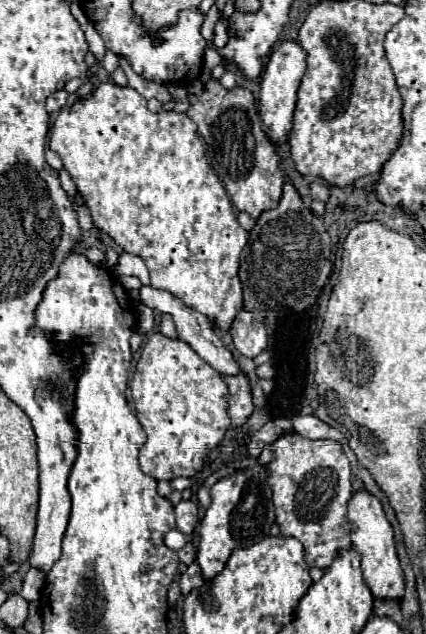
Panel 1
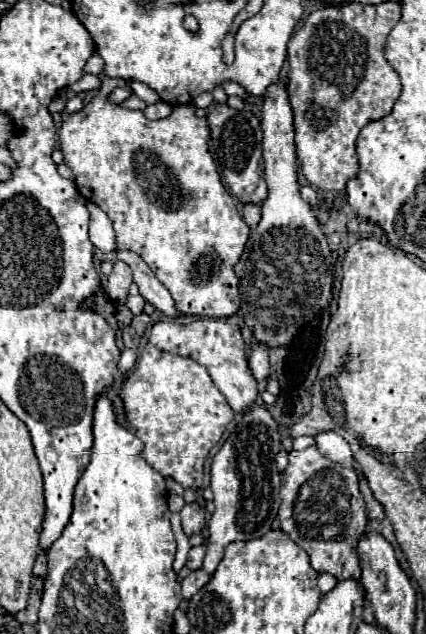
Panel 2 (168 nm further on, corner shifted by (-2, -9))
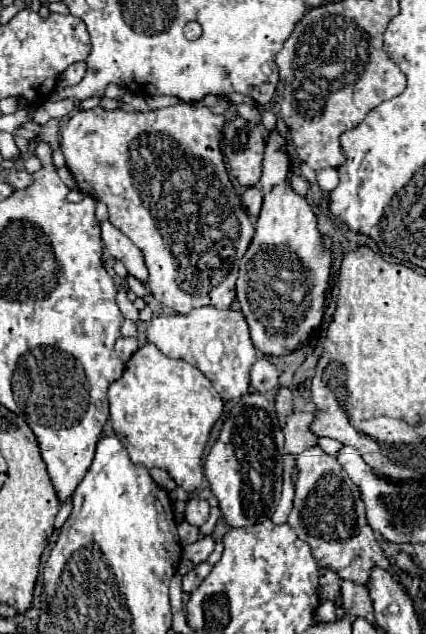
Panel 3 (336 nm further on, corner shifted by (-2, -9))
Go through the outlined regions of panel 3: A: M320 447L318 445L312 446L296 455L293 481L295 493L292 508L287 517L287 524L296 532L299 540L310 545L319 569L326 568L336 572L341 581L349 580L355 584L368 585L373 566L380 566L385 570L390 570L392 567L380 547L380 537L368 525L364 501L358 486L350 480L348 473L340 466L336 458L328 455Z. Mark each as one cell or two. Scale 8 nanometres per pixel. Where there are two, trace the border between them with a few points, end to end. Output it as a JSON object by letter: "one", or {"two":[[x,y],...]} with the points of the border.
{"A":"one"}

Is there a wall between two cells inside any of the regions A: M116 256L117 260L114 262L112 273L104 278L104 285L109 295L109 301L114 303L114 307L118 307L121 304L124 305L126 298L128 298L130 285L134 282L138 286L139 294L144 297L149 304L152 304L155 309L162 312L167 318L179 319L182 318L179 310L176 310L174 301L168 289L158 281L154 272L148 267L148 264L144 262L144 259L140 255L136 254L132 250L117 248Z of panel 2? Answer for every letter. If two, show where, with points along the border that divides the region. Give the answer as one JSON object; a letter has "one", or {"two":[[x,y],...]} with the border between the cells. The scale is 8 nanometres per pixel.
{"A":{"two":[[117,260],[120,259],[129,267],[133,281]]}}

